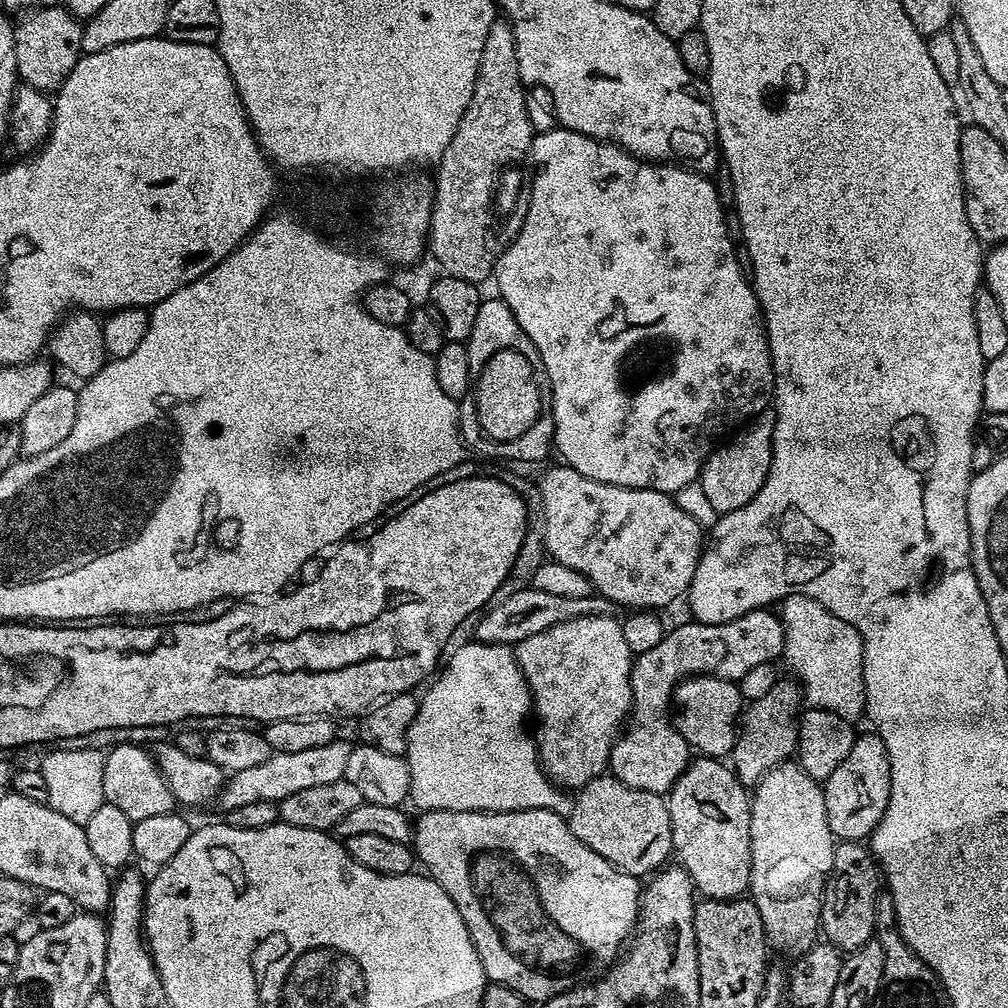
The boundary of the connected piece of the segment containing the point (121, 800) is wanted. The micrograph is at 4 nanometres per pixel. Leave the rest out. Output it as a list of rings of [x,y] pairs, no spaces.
[[[122,744],[107,750],[102,766],[102,790],[104,803],[118,806],[118,810],[122,810],[122,814],[134,822],[166,814],[177,807],[170,786],[166,786],[166,778],[162,778],[158,770],[153,753],[138,744]]]

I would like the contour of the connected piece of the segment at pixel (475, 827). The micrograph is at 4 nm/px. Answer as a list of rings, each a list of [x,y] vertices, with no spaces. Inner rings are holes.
[[[430,810],[420,812],[412,826],[411,847],[417,861],[424,863],[423,871],[450,894],[454,906],[458,906],[458,914],[462,914],[462,922],[466,922],[466,930],[474,942],[474,950],[478,950],[478,958],[484,967],[485,977],[493,984],[501,984],[514,990],[529,1002],[543,1002],[563,992],[569,992],[578,982],[588,982],[608,971],[616,963],[631,937],[640,915],[640,894],[642,884],[637,877],[618,870],[602,854],[594,854],[590,846],[582,846],[578,838],[570,830],[567,819],[550,810],[514,810],[513,812],[471,812],[470,810]]]

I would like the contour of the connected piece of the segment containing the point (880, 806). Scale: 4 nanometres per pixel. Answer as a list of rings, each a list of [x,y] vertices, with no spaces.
[[[875,734],[857,735],[854,746],[850,746],[850,754],[846,754],[838,770],[834,770],[834,774],[830,774],[830,778],[822,784],[826,798],[826,818],[837,841],[864,842],[871,837],[888,805],[891,785],[890,758],[882,738]]]

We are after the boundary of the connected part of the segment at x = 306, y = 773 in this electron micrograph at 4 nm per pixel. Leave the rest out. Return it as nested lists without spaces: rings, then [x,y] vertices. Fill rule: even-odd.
[[[337,738],[326,742],[326,746],[314,746],[314,750],[302,750],[295,754],[273,752],[270,758],[266,758],[266,762],[250,766],[250,770],[231,773],[220,787],[218,805],[220,804],[221,813],[238,810],[238,806],[246,806],[249,802],[279,802],[298,790],[307,790],[310,786],[326,786],[330,782],[343,780],[352,747],[353,741]]]

